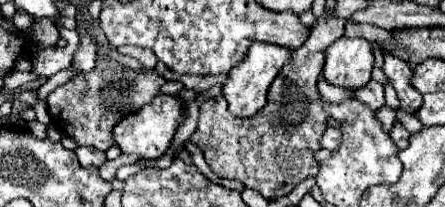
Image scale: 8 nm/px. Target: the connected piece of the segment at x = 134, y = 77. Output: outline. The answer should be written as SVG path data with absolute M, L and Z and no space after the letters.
M97 58L97 66L91 72L83 72L71 78L67 84L55 88L47 96L47 106L53 124L79 146L93 146L97 150L111 148L111 128L135 108L151 102L159 94L159 86L165 82L157 72L133 72L115 62Z

